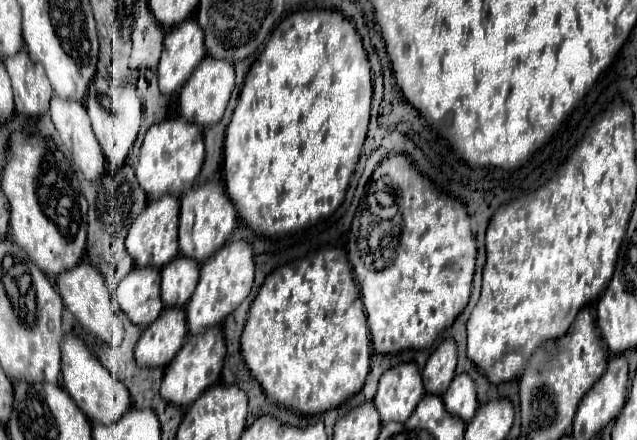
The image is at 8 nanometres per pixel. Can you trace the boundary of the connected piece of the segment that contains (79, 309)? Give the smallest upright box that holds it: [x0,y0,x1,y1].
[57,262,117,340]

